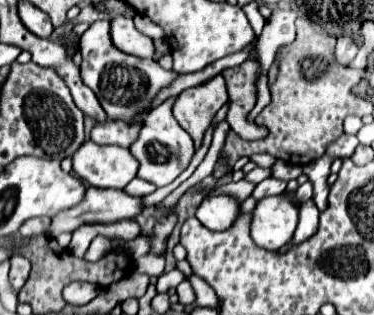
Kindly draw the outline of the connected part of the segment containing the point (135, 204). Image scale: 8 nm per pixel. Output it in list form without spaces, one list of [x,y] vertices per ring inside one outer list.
[[[87,188],[85,204],[79,204],[77,208],[69,208],[69,212],[61,212],[61,216],[55,216],[49,228],[49,236],[57,236],[61,232],[73,232],[75,228],[83,224],[111,224],[117,220],[133,220],[145,210],[143,198],[131,196],[123,190],[105,190],[105,188]]]

